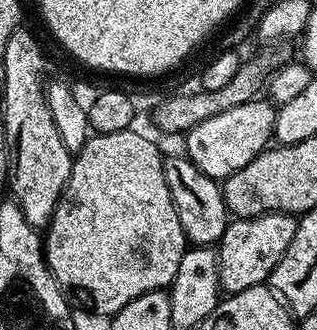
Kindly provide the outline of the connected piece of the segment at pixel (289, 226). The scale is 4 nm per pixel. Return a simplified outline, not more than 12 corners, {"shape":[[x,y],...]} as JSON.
{"shape":[[293,214],[227,221],[216,243],[226,294],[263,285],[296,236]]}

